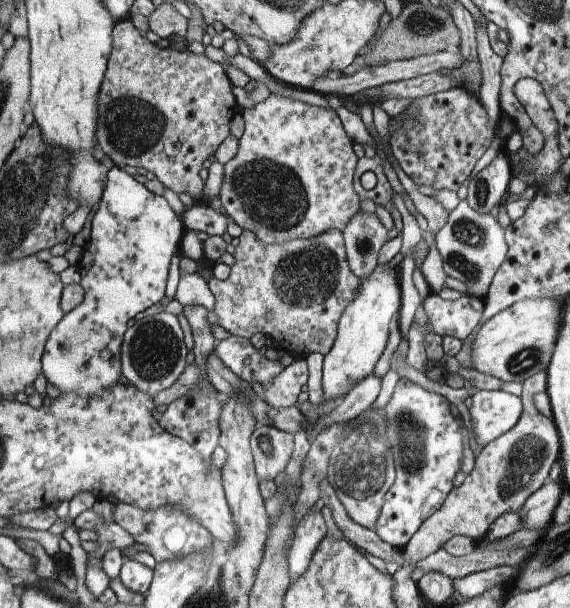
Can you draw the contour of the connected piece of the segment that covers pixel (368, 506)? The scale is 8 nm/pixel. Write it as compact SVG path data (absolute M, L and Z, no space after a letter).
M394 462L388 466L388 482L378 490L378 494L374 494L374 496L368 496L368 498L364 498L364 500L358 500L358 498L354 498L354 496L350 496L350 494L340 494L340 490L337 490L337 495L340 497L342 504L344 504L344 508L346 508L346 512L348 512L348 516L356 522L356 524L360 524L364 528L368 528L368 530L372 530L372 532L376 532L376 526L378 526L380 520L380 514L382 514L384 503L386 502L385 496L388 494L388 491L391 490L390 486L392 486L397 477L397 472L394 470Z

